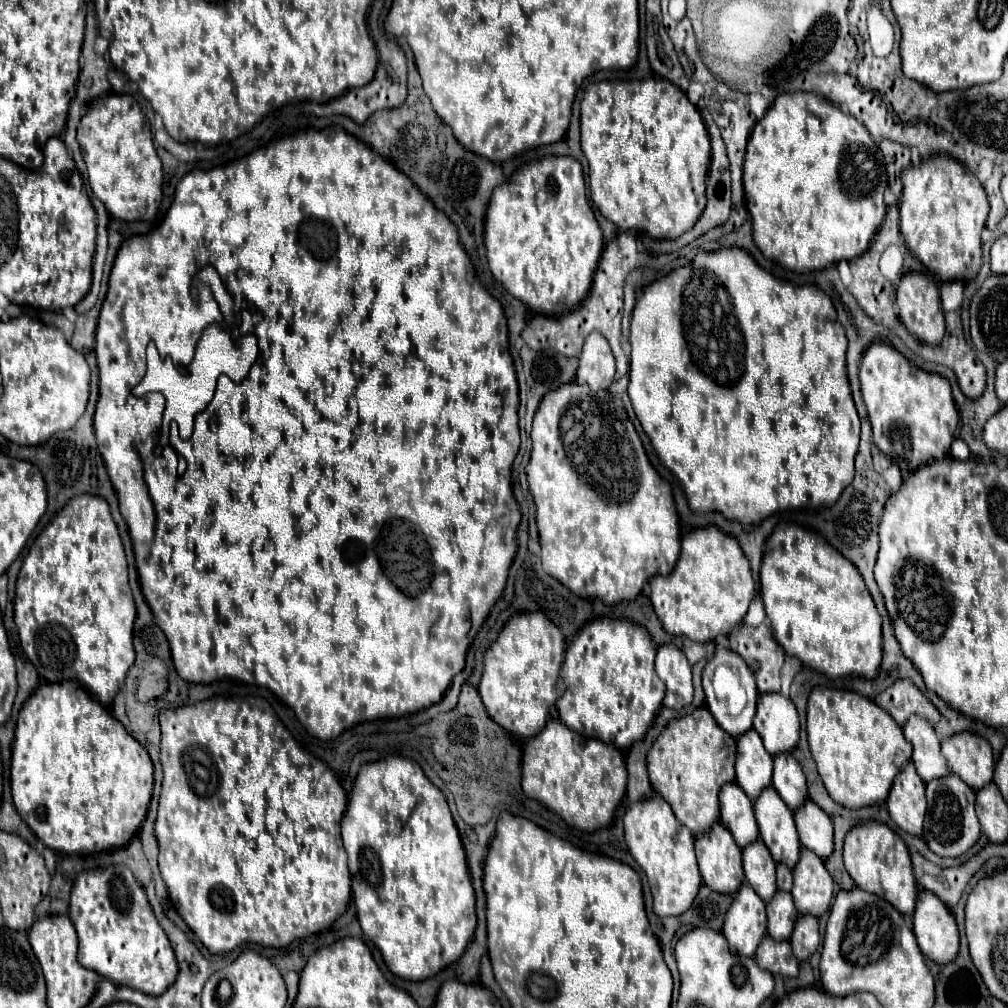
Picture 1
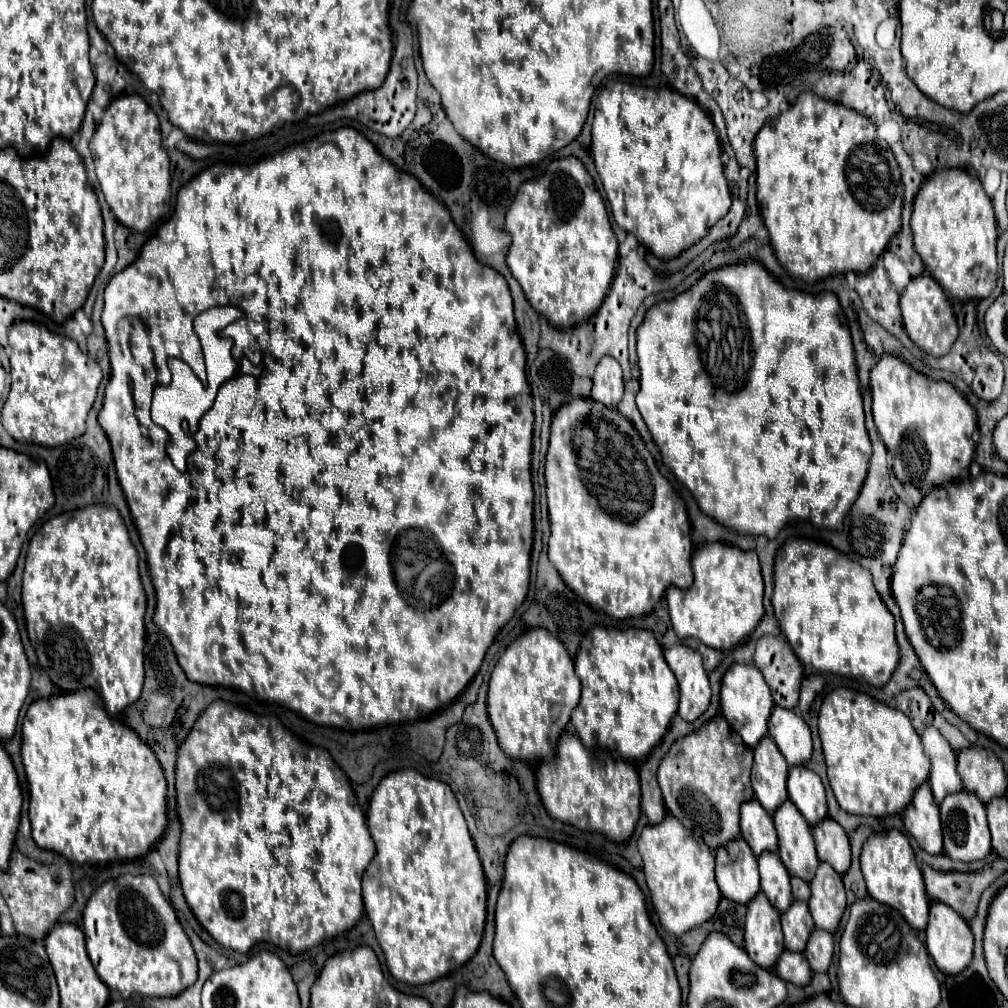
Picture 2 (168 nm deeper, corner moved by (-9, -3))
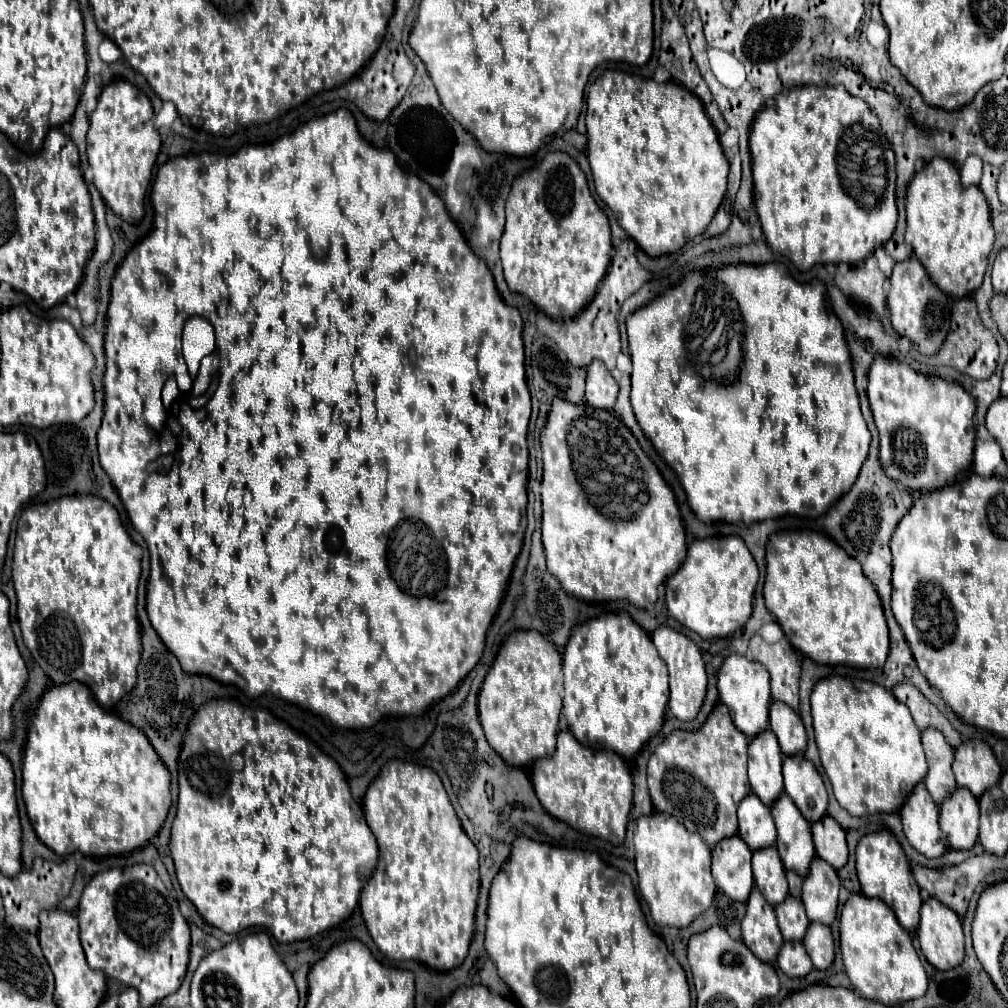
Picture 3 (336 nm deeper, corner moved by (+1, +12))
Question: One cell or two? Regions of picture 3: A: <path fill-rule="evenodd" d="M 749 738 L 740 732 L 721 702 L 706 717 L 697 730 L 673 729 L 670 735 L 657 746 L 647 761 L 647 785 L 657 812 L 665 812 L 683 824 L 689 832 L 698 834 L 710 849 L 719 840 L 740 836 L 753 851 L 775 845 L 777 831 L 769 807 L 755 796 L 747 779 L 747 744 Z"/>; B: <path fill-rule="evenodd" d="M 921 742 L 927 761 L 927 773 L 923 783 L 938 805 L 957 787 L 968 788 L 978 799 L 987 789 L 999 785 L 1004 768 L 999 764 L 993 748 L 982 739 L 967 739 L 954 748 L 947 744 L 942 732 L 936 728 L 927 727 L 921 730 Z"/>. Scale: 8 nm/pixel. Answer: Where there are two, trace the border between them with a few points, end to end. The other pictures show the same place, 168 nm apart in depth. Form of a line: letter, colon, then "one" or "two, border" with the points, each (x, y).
A: two, border (751, 791), (737, 805), (737, 834)
B: two, border (955, 748), (950, 766), (957, 786)

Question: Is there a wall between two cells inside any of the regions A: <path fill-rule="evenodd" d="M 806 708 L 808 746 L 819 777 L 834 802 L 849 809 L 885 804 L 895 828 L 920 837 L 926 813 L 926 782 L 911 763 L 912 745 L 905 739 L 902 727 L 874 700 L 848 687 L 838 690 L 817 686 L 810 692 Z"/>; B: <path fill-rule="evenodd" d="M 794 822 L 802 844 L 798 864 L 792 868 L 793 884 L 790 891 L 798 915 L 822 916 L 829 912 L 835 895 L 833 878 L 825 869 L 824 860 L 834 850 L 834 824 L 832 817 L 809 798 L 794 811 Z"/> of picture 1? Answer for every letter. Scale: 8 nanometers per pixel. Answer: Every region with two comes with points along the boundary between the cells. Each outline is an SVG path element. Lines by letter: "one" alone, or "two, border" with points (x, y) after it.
A: two, border (910, 763), (893, 779), (886, 795), (885, 803)
B: two, border (802, 847), (810, 849), (823, 861)

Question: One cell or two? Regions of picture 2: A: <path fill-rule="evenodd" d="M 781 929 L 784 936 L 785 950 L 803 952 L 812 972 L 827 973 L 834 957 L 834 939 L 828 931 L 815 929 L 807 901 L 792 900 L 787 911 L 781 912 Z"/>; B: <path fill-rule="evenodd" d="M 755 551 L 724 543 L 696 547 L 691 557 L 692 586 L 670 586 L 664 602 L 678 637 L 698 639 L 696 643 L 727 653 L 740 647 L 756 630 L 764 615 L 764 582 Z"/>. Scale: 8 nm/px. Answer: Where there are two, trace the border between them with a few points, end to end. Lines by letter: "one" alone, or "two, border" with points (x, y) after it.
A: two, border (815, 929), (809, 935), (803, 952)
B: one

